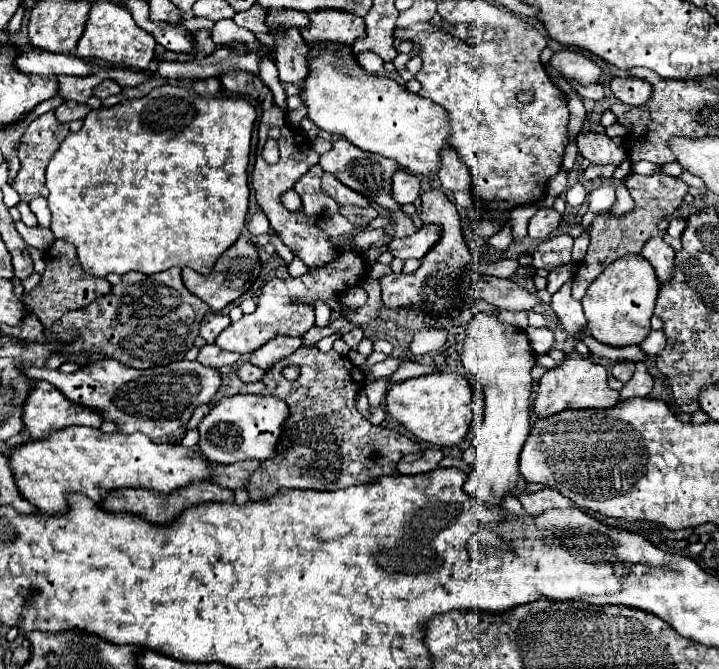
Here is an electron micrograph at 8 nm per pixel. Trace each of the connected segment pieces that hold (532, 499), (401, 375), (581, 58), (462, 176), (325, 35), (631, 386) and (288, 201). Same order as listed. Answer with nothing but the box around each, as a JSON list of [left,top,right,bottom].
[[517,487,571,515],[389,361,427,381],[551,51,601,85],[439,147,471,193],[303,11,365,47],[621,361,653,401],[281,189,302,212]]

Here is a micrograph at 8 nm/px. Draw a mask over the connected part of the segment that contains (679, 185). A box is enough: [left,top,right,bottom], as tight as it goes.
[573,173,687,299]

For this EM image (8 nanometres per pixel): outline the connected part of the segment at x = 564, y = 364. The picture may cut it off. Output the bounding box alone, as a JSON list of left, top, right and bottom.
[533,353,619,419]

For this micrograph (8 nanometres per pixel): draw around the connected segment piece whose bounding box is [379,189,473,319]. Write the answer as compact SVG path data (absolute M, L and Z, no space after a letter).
M439 189L421 195L421 221L423 225L439 225L441 237L421 259L421 267L415 273L389 273L379 279L383 291L383 303L389 309L421 309L431 317L455 317L463 309L469 309L469 299L463 297L463 279L469 263L473 263L471 249L461 233L461 219L457 207Z

